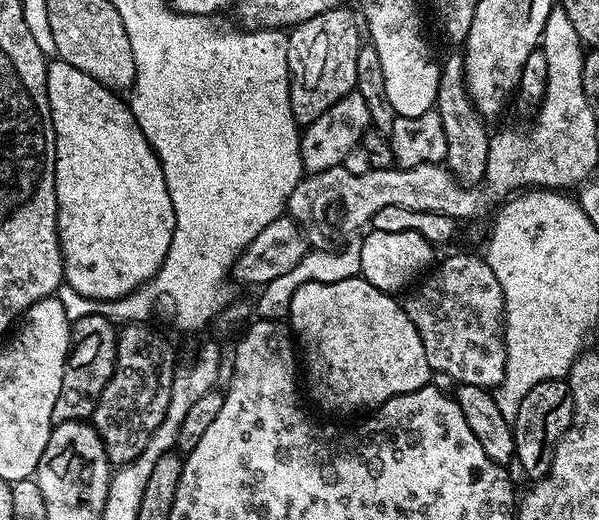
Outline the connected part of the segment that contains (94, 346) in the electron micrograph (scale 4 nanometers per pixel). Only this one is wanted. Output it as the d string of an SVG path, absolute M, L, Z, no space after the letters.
M98 313L73 322L72 337L74 342L70 350L70 358L66 360L64 367L60 395L56 395L56 407L52 407L54 425L92 417L101 392L104 391L105 385L112 378L114 360L117 359L118 333L115 322L109 321Z

